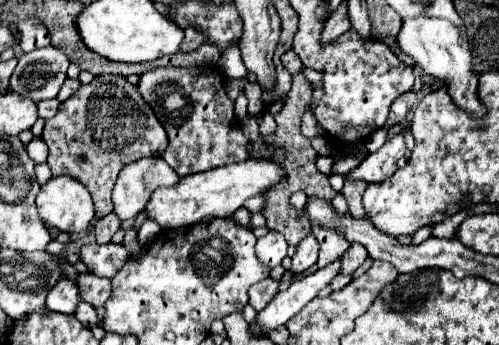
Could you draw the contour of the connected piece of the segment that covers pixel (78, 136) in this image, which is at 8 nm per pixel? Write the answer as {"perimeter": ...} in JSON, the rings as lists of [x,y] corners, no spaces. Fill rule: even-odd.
{"perimeter":[[[103,74],[99,78],[93,78],[91,84],[81,86],[67,102],[63,102],[59,112],[51,120],[45,122],[43,140],[49,146],[47,164],[53,176],[69,174],[77,178],[81,184],[85,184],[85,188],[89,188],[93,202],[95,202],[95,218],[103,218],[113,210],[111,190],[117,180],[117,174],[121,172],[125,164],[131,164],[147,156],[157,156],[157,154],[161,156],[167,148],[165,128],[153,114],[151,106],[145,104],[137,86],[129,84],[125,76],[113,76],[113,74]]]}

